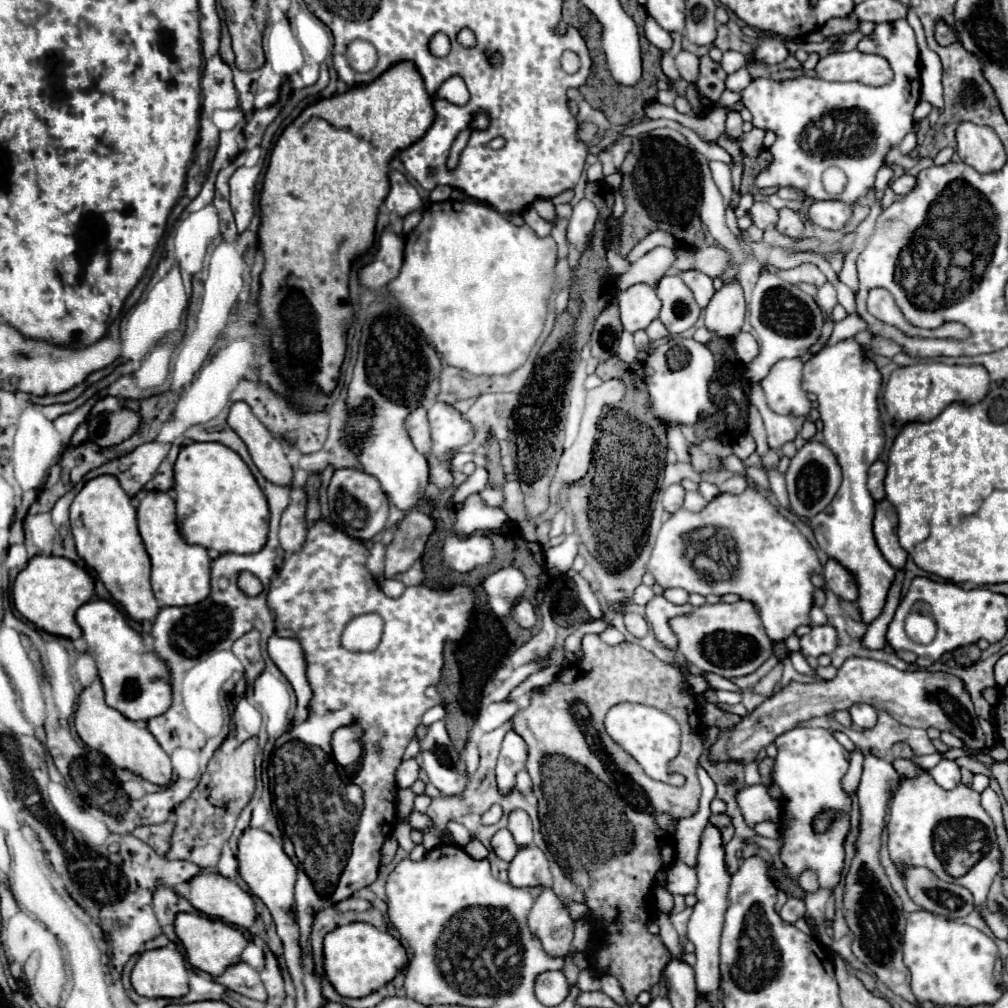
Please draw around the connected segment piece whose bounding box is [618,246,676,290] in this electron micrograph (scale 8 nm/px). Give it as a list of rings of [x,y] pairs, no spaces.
[[[658,246],[658,248],[650,250],[648,254],[644,254],[642,258],[638,258],[630,266],[630,270],[618,278],[618,288],[624,290],[624,288],[630,288],[638,282],[644,282],[648,286],[656,286],[674,262],[676,262],[676,252],[672,248]]]

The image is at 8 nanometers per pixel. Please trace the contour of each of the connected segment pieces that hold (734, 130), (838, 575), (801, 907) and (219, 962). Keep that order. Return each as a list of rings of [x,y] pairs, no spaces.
[[[730,110],[726,116],[726,134],[730,138],[740,138],[742,136],[742,116],[738,110]]]
[[[828,560],[826,568],[824,568],[824,578],[828,588],[842,600],[850,600],[854,602],[858,598],[858,590],[856,590],[856,582],[852,578],[852,574],[840,566],[836,560]]]
[[[788,898],[788,902],[782,906],[780,910],[780,918],[794,924],[796,920],[806,916],[806,902],[798,900],[798,898]]]
[[[184,912],[178,914],[176,916],[176,934],[186,948],[188,962],[198,970],[208,972],[210,976],[220,976],[220,972],[224,972],[232,964],[232,960],[236,960],[242,954],[242,950],[248,946],[248,940],[244,938],[244,934],[238,928],[234,928],[222,920],[212,920],[202,914],[184,914]]]

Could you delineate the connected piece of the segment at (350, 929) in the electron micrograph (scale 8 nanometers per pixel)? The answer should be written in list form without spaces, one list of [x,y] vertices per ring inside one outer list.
[[[354,922],[338,926],[324,938],[324,972],[334,990],[346,998],[364,998],[392,982],[400,968],[408,962],[404,946],[388,932],[370,924]]]

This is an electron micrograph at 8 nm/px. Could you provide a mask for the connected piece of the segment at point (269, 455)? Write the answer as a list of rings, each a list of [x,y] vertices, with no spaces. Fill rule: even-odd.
[[[234,402],[228,414],[228,426],[244,440],[252,462],[260,474],[276,486],[294,486],[294,466],[280,444],[264,424],[252,414],[248,404]]]

